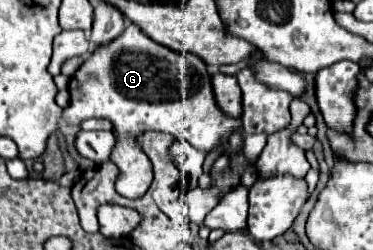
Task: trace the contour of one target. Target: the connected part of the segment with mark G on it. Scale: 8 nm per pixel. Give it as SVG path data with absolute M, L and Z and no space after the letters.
M131 23L123 31L121 39L97 47L95 53L79 67L71 77L69 93L71 103L63 109L58 130L65 137L70 154L82 170L94 168L95 163L83 159L75 149L79 125L83 119L91 117L111 121L115 135L111 161L121 171L117 191L129 199L142 197L153 180L152 165L141 149L139 135L147 131L165 131L173 133L177 139L187 139L195 149L211 151L219 143L221 133L241 129L239 119L223 115L223 111L215 107L211 75L199 57L171 51L169 47L151 41L137 25Z

